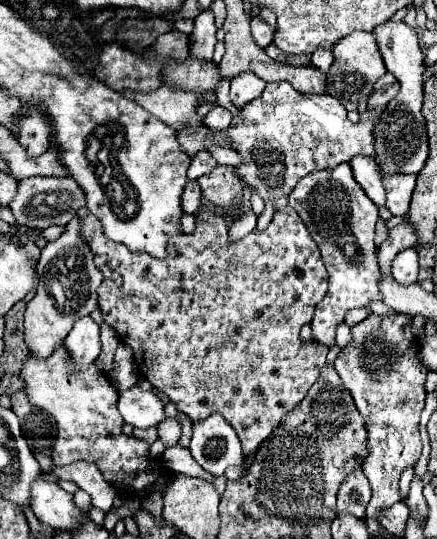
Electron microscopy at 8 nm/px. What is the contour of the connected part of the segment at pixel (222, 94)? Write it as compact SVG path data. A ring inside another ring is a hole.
M224 78L222 83L220 83L220 87L218 87L218 91L216 91L217 102L224 108L228 109L233 117L237 117L239 115L239 111L231 104L229 99L229 92L230 79Z

